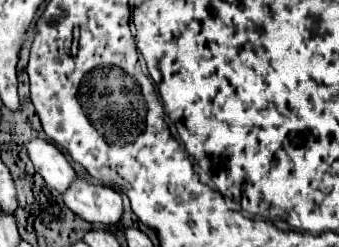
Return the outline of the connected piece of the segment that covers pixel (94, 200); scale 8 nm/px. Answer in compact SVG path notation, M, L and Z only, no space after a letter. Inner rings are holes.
M83 178L63 194L63 200L71 212L87 220L89 224L117 226L123 216L121 194L109 186L91 184Z

